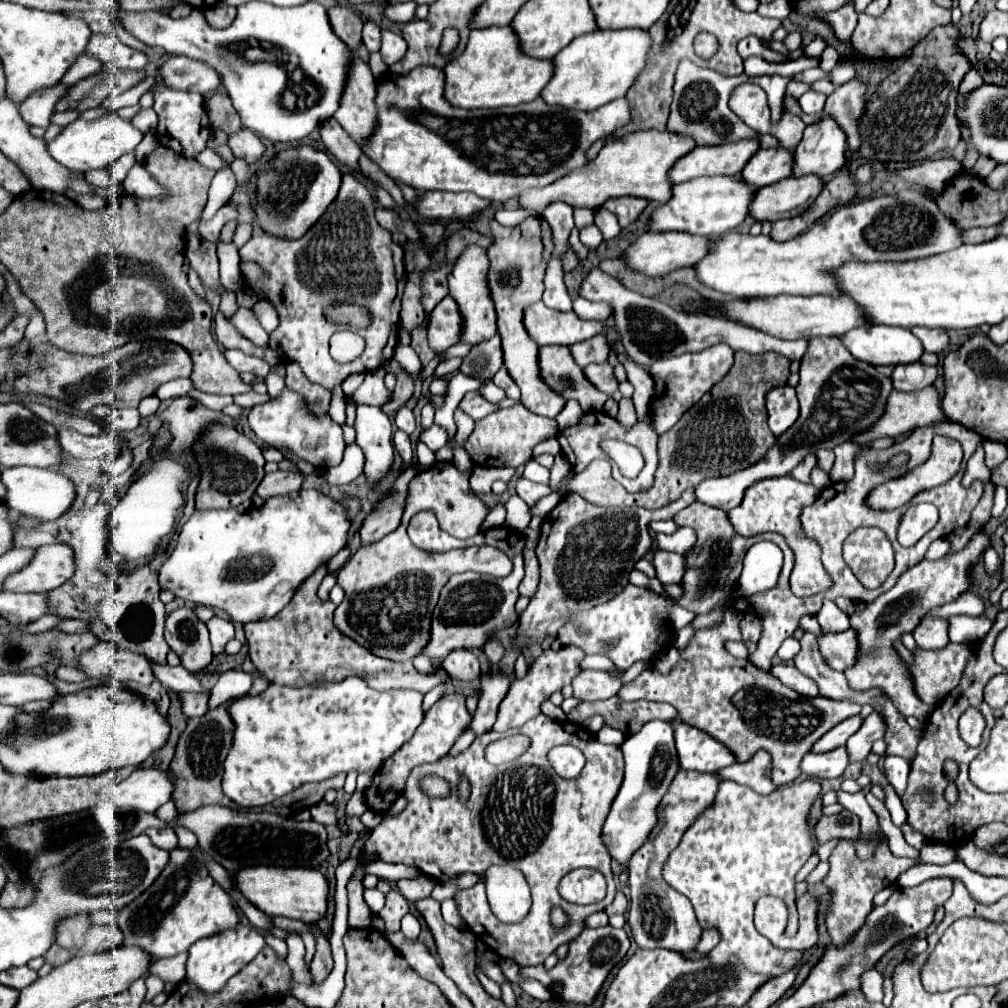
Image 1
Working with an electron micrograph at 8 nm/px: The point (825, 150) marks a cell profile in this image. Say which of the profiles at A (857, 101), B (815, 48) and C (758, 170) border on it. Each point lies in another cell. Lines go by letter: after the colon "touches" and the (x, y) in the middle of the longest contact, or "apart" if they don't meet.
A: touches (839, 126)
B: apart
C: touches (791, 162)

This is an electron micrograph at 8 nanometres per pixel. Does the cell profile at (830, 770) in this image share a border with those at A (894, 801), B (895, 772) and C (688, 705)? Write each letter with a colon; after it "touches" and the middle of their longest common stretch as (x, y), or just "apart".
A: apart
B: apart
C: touches (799, 763)

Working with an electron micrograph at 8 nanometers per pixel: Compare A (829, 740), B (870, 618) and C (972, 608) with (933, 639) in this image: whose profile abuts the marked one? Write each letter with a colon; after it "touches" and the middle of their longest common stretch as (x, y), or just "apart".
A: apart
B: touches (918, 624)
C: touches (935, 618)

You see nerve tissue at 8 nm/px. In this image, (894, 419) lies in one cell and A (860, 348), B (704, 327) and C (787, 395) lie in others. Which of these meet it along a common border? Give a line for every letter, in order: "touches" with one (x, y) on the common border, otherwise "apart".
A: apart
B: apart
C: apart

